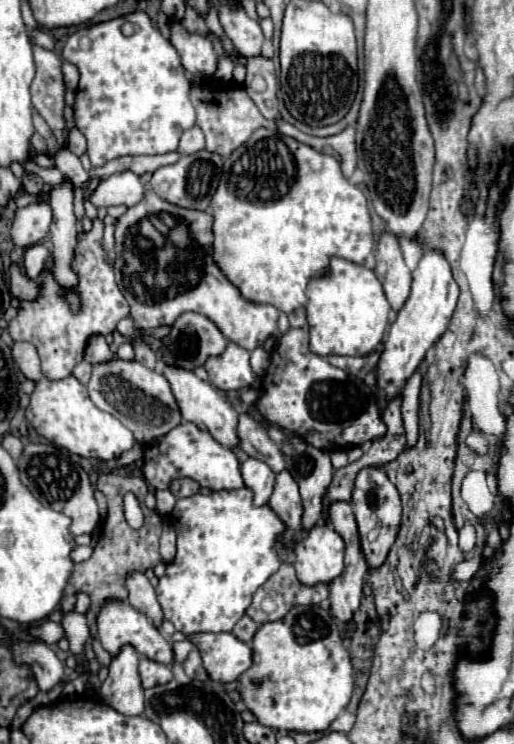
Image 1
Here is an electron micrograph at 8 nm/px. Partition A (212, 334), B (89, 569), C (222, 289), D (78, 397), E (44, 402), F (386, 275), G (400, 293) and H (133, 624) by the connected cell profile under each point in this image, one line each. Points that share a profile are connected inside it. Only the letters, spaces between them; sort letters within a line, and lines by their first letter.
A
B
C
D E
F G
H

